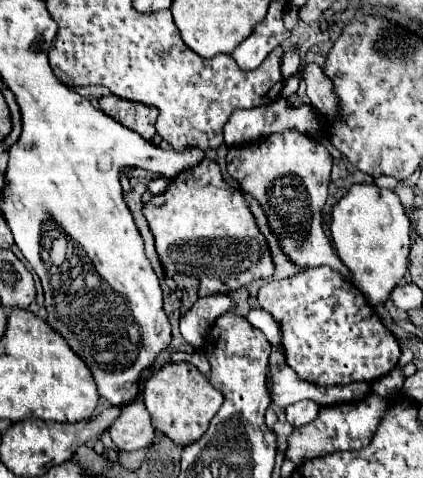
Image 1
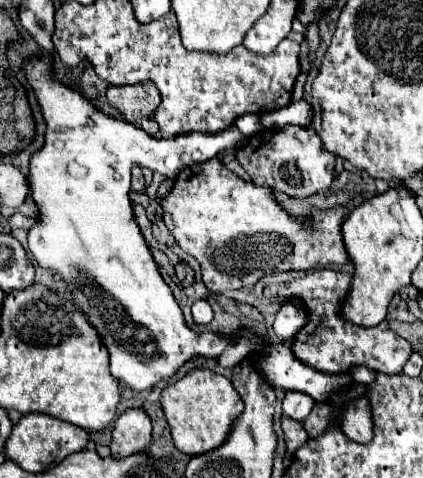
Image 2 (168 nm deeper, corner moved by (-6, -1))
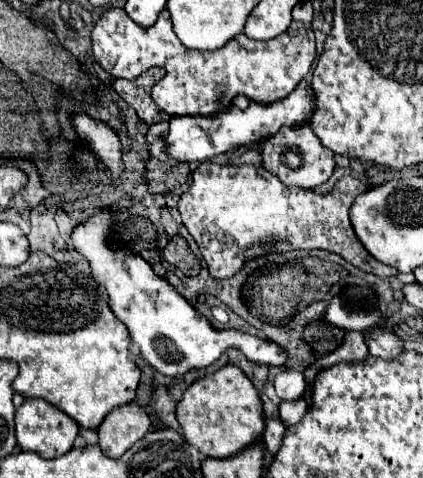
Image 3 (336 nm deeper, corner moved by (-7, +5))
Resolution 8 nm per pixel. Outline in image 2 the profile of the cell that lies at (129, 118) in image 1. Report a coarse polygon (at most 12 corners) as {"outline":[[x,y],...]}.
{"outline":[[152,82],[110,86],[106,98],[130,124],[158,134]]}

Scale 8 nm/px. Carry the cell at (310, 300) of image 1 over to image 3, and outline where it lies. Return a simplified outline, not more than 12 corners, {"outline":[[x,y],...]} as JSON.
{"outline":[[377,328],[365,336],[369,352],[395,358],[403,340],[393,330]]}

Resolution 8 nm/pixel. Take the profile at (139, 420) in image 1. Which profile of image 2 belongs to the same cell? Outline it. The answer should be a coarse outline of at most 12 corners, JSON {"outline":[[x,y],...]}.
{"outline":[[142,408],[120,414],[112,458],[128,458],[150,444],[152,420]]}

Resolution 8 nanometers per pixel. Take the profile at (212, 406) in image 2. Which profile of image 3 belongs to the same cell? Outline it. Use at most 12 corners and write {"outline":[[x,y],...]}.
{"outline":[[239,366],[195,380],[177,406],[189,444],[231,458],[265,432]]}

